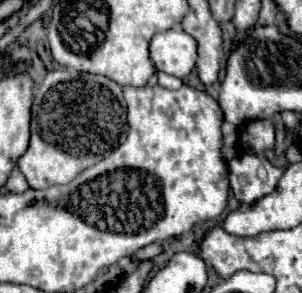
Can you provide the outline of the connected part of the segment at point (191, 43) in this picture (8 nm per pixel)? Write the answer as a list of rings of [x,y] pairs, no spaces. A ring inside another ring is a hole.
[[[180,27],[158,33],[150,41],[150,57],[158,71],[184,79],[196,67],[196,39]]]

